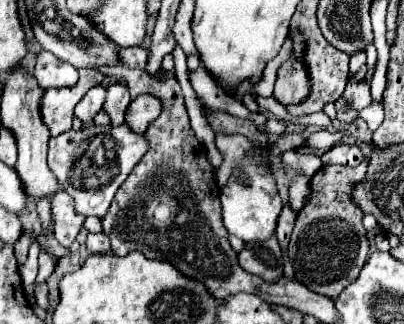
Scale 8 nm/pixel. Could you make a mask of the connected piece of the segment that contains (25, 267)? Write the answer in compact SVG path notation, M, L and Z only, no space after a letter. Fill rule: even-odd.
M26 231L26 235L32 237L32 247L30 247L28 259L20 265L20 277L23 286L34 283L38 273L38 241L36 241L36 235L34 233Z

